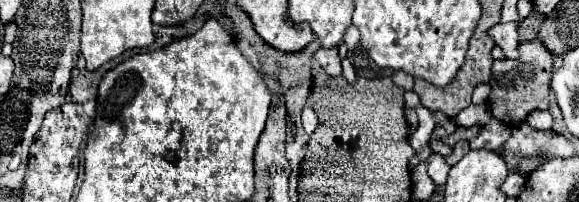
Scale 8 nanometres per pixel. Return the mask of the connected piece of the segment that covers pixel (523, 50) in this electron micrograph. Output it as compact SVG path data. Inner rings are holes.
M540 40L522 42L518 48L518 60L494 60L492 66L492 94L488 98L488 108L494 118L514 126L534 110L548 110L550 106L550 76L552 76L552 54Z

